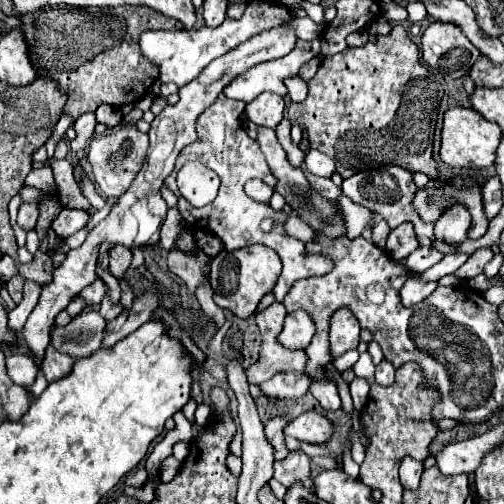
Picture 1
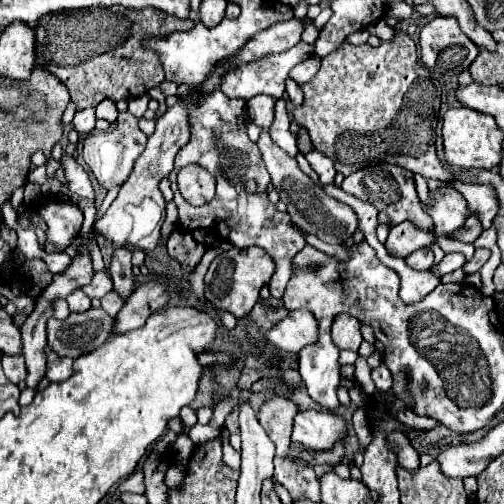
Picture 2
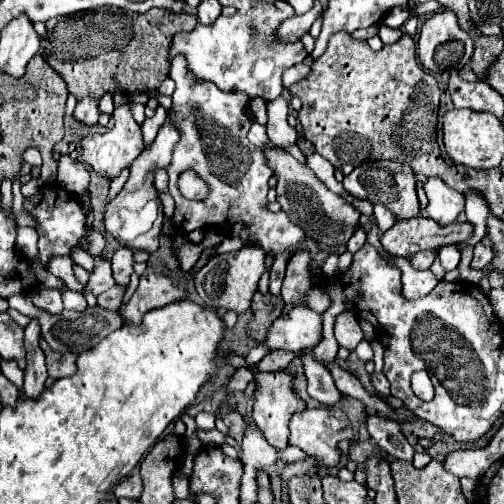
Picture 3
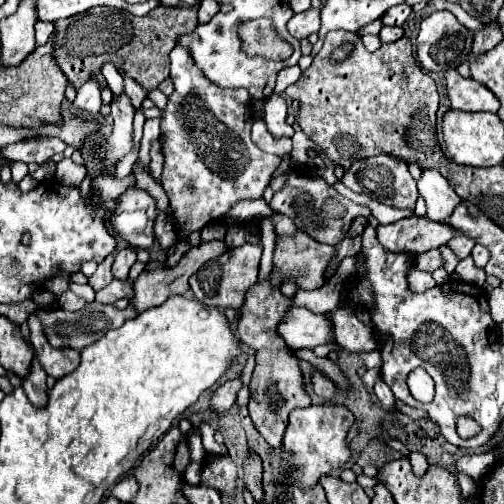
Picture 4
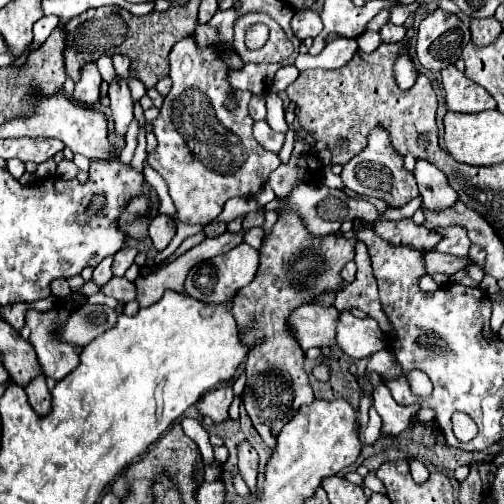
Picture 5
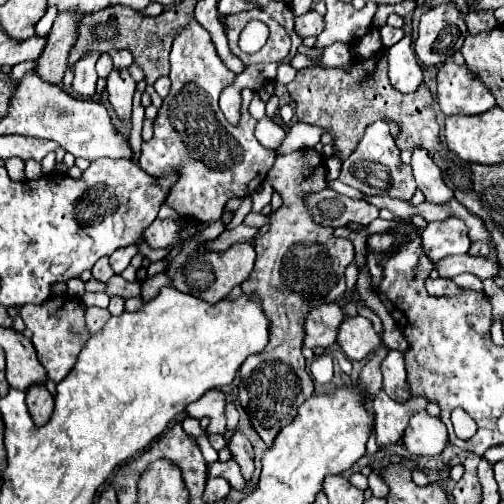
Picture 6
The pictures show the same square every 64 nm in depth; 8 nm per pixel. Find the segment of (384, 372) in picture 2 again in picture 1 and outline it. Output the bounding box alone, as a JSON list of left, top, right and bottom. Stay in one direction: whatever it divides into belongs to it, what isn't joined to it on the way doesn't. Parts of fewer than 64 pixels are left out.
[376,360,396,386]

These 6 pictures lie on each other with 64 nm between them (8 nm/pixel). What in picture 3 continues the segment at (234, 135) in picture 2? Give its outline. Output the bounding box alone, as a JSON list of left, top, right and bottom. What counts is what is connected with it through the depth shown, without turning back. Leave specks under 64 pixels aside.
[168,56,306,296]

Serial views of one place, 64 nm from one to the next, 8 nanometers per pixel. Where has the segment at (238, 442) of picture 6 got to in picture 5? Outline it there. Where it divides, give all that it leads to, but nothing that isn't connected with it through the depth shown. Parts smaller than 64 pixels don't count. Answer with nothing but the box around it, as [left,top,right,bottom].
[238,442,258,492]

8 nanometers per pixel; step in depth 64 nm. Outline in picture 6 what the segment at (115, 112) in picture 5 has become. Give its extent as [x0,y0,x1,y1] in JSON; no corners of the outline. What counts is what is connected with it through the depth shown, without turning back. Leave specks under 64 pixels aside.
[108,70,136,122]

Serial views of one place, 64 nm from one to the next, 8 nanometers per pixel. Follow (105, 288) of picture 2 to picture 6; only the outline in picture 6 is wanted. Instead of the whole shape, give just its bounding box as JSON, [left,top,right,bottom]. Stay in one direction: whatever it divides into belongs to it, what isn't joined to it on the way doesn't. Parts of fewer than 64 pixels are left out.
[92,258,114,282]

